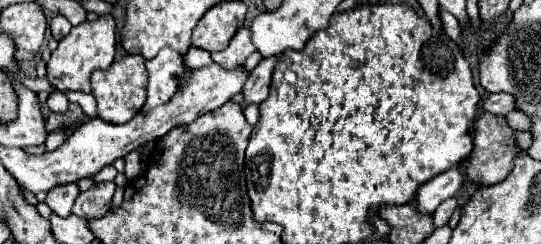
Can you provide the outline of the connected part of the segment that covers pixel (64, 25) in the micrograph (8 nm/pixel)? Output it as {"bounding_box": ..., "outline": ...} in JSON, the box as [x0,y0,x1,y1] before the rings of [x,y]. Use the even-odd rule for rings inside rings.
{"bounding_box":[49,16,71,40],"outline":[[[55,16],[55,18],[49,22],[49,28],[51,28],[53,38],[55,38],[55,40],[61,40],[63,36],[69,34],[71,24],[69,24],[69,20],[67,20],[65,16]]]}

